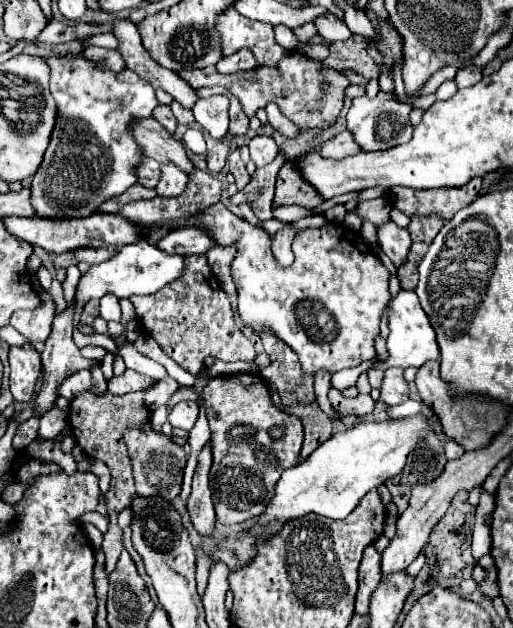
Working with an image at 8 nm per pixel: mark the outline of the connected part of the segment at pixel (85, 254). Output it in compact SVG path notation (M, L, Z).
M87 247L87 249L77 249L77 251L73 251L73 257L77 260L77 262L87 262L89 265L97 265L104 261L107 261L117 253L117 249L113 249L113 247L103 247L103 249L91 249L91 247Z

